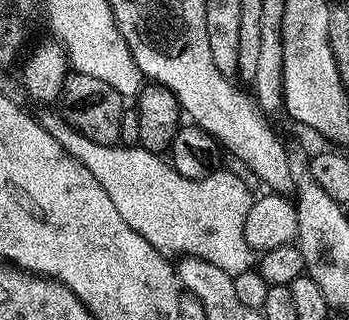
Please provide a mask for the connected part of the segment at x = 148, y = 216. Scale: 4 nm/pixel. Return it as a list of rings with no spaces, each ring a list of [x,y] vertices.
[[[61,113],[41,119],[51,136],[108,192],[116,212],[124,216],[132,228],[148,244],[167,256],[199,258],[216,264],[231,276],[251,269],[256,262],[256,251],[246,239],[246,221],[252,193],[242,178],[234,174],[210,172],[200,178],[189,178],[174,169],[162,154],[154,154],[141,146],[105,146],[88,140],[79,130],[73,130]]]

